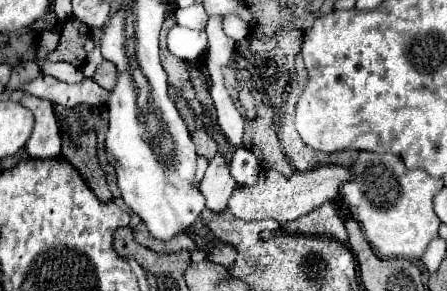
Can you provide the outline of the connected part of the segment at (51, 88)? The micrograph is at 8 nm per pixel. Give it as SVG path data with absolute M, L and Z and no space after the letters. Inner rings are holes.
M41 74L17 86L17 90L23 90L37 98L49 100L53 104L63 104L69 108L77 104L105 104L107 102L107 90L97 86L91 78L85 78L81 84L65 84L65 82L55 80L53 76Z

